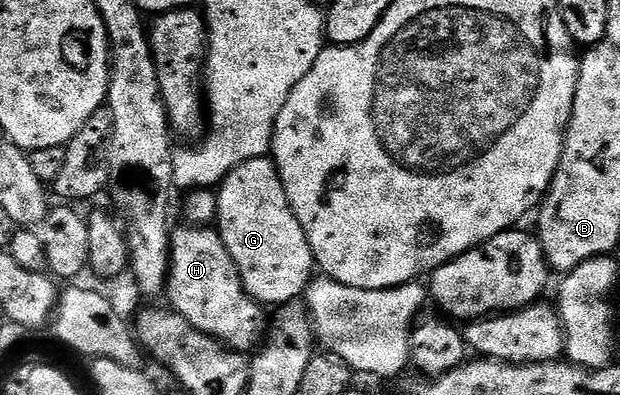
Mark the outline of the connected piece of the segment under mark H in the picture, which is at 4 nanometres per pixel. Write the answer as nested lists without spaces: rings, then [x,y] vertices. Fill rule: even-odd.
[[[210,225],[175,226],[170,232],[170,277],[166,280],[169,306],[188,325],[211,335],[233,351],[253,352],[268,334],[268,311],[248,294],[232,253]]]

